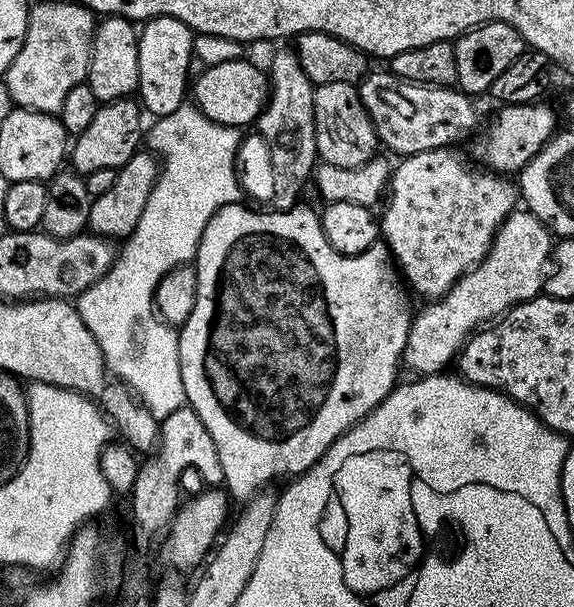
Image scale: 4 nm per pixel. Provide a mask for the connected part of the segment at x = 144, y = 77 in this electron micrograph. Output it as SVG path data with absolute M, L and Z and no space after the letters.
M154 17L141 26L138 34L140 51L140 75L138 76L137 100L151 118L172 115L180 106L187 104L188 86L192 81L190 61L195 60L195 32L180 19L171 17Z

